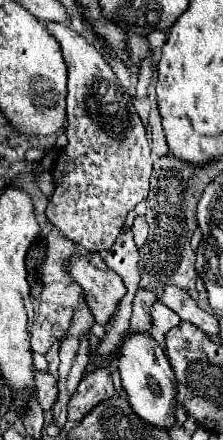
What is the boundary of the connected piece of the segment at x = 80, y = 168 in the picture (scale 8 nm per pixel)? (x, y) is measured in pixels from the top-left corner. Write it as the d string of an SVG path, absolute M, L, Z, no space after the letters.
M45 23L59 41L67 69L67 147L57 157L61 173L53 173L55 191L47 205L47 219L89 253L109 251L125 225L125 217L149 193L151 149L147 131L133 107L133 99L119 85L109 63L83 35L63 23Z

